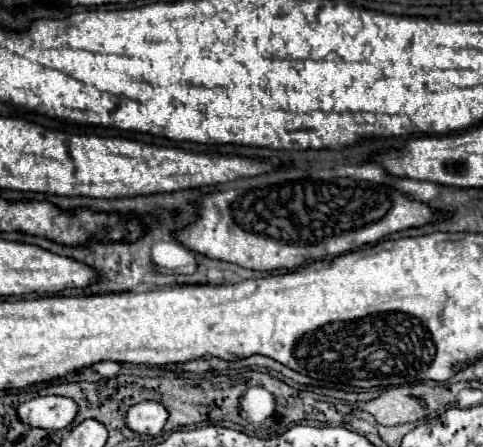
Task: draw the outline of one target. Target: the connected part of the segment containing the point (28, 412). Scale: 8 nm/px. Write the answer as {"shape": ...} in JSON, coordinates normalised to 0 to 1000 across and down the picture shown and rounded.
{"shape":[[[79,886],[43,902],[35,913],[39,935],[64,955],[128,960],[149,946],[161,915],[141,888]]]}

